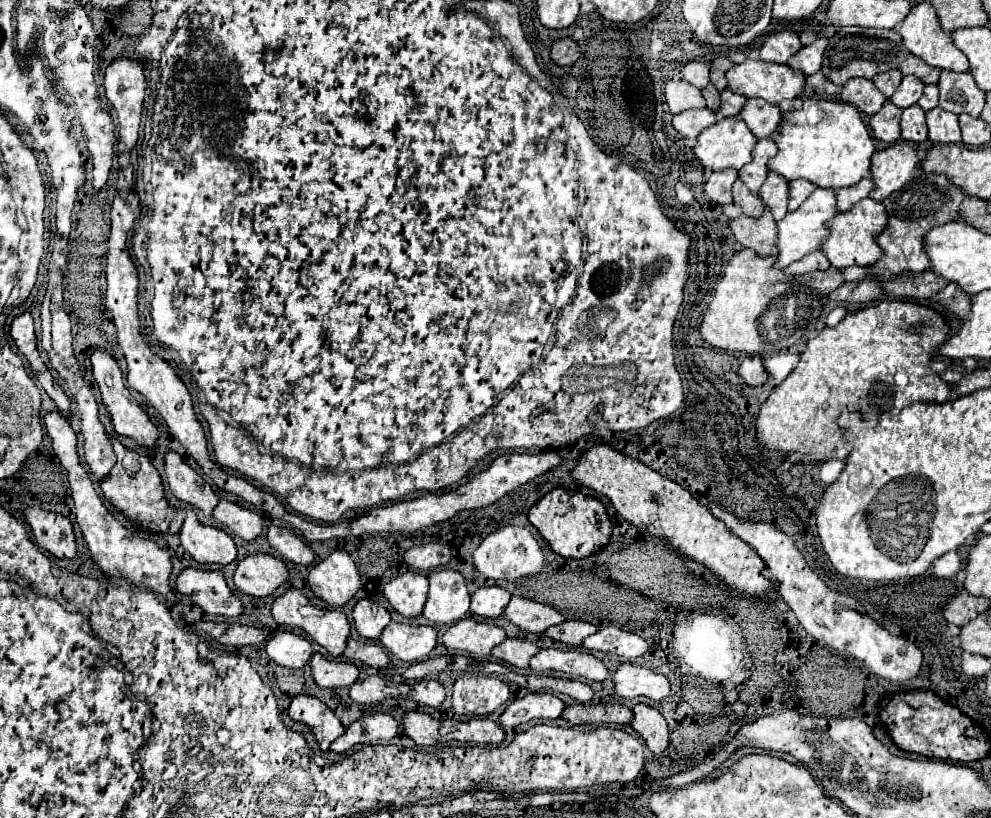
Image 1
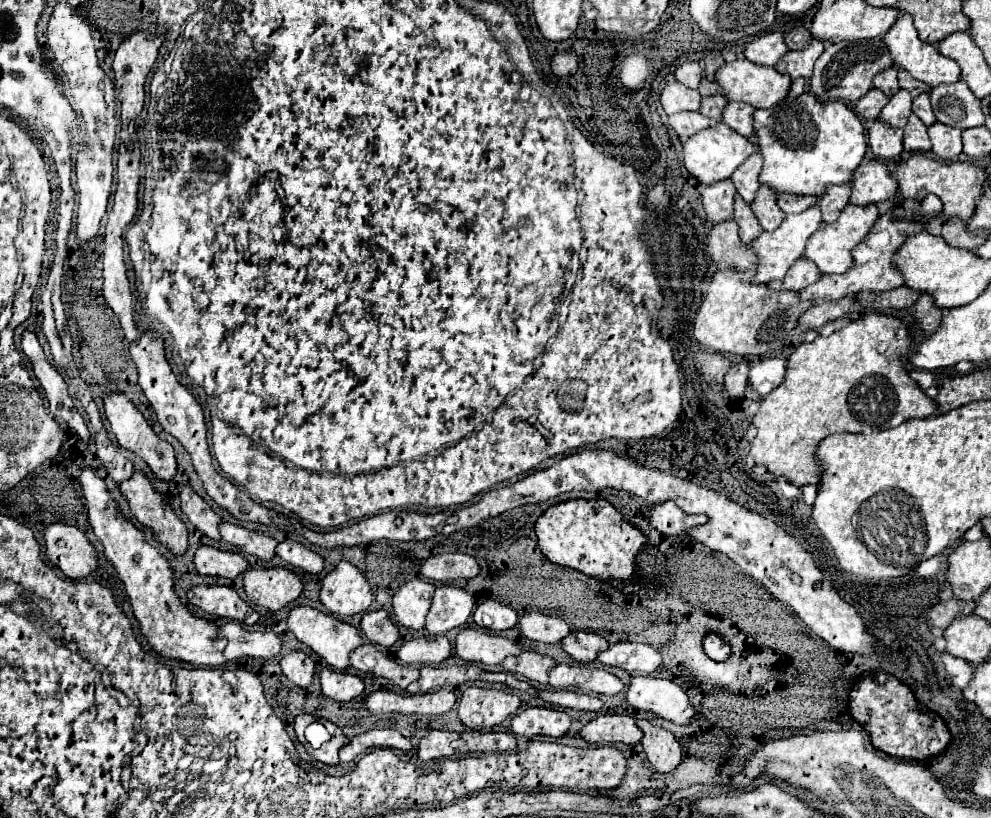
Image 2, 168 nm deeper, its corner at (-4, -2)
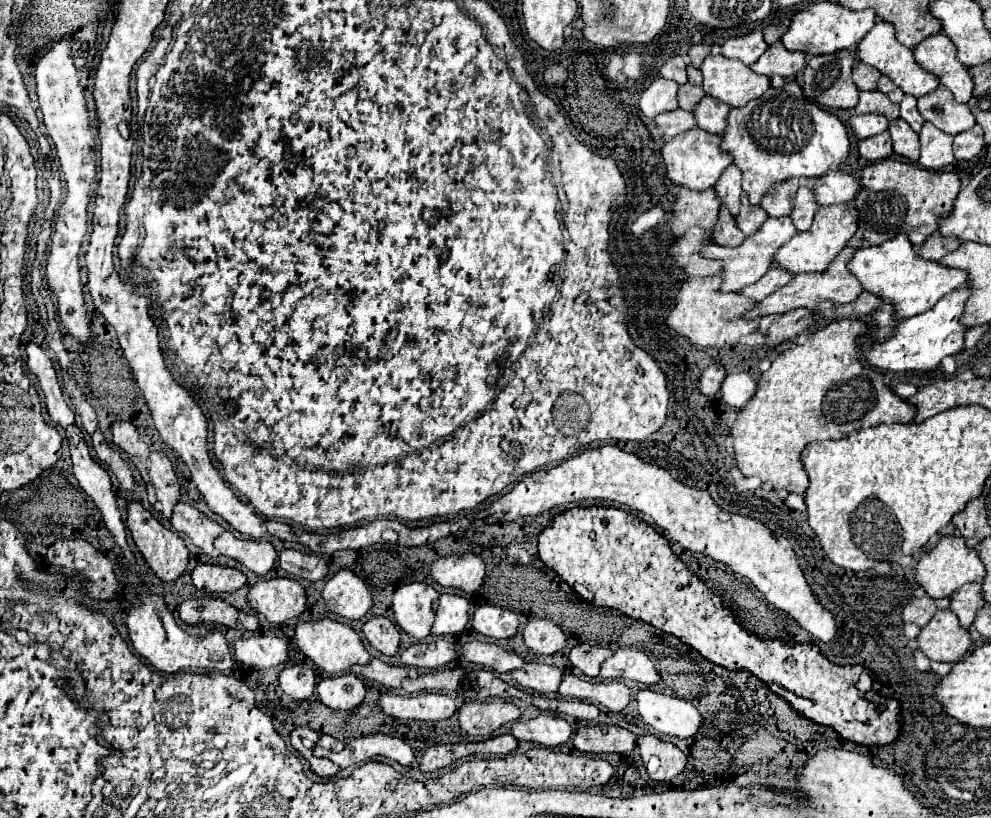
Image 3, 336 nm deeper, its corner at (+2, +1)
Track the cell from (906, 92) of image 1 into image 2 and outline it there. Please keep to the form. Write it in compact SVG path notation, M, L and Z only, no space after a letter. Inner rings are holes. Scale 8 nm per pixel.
M898 90L898 94L892 96L890 102L882 108L878 120L892 128L904 128L910 116L910 106L912 106L912 96L906 90Z

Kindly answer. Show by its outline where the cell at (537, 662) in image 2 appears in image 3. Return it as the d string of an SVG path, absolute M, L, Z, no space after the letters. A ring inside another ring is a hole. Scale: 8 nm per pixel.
M524 663L524 667L510 671L510 677L528 691L538 691L538 693L556 693L558 691L558 683L562 681L564 671L552 665L544 665L544 663Z

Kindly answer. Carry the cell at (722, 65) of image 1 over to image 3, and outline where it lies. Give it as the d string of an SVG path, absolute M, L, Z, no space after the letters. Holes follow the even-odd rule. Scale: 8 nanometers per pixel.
M700 43L700 45L694 45L690 51L688 51L688 55L690 55L690 61L692 61L692 65L696 67L696 69L700 69L700 65L702 65L702 61L710 55L710 45L704 45L704 43Z

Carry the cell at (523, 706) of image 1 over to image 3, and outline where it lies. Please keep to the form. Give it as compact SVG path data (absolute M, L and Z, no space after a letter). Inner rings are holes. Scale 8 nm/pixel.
M536 715L528 721L512 723L512 735L520 741L530 741L546 747L558 747L570 741L572 727L566 719L556 715Z

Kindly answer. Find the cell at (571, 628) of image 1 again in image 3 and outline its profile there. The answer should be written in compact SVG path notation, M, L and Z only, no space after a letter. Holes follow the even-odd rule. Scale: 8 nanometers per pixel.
M578 643L576 647L572 647L568 659L570 663L580 669L584 675L588 677L598 677L600 673L600 665L604 659L608 659L612 655L610 649L600 647L600 645L590 645L590 643Z

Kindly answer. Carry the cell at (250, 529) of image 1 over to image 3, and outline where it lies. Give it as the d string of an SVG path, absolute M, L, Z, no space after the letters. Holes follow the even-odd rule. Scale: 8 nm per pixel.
M222 531L216 537L214 545L222 555L236 559L260 577L266 575L276 561L276 549L272 543L256 539L238 539L230 531Z

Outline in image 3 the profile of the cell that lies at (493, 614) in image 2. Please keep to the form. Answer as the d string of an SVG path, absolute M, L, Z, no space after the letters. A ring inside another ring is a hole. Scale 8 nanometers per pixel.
M480 605L472 617L472 627L492 639L512 637L518 629L518 617L496 605Z

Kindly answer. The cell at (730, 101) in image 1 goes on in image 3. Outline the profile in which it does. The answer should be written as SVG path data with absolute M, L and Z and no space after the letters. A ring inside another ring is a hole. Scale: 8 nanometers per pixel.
M690 83L682 85L682 87L678 89L680 109L684 109L684 111L692 111L694 105L698 105L698 101L702 101L704 95L706 95L706 93L702 91L702 87L694 87L694 85L690 85Z

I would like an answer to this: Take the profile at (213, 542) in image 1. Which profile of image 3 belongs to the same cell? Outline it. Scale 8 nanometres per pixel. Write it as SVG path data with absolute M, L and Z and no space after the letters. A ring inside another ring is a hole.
M200 563L192 571L192 581L196 589L204 589L208 593L224 593L224 591L240 589L246 583L246 575L234 567Z

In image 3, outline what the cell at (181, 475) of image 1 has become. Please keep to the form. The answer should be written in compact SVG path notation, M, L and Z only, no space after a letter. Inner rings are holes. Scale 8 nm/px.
M176 503L174 513L170 523L174 525L176 531L186 533L190 537L190 541L200 547L206 555L220 555L218 549L214 547L214 539L216 535L220 535L224 529L220 523L212 521L210 517L206 517L202 511L198 511L194 505L190 503Z

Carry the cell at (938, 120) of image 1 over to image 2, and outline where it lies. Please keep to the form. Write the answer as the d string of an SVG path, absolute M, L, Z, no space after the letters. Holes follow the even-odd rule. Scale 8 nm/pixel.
M934 122L928 128L928 136L932 142L932 152L940 160L952 162L962 154L962 138L960 138L958 128L950 128L950 126L944 126L940 122Z

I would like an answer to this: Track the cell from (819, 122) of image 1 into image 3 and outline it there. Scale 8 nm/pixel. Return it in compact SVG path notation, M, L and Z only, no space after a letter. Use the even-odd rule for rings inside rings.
M790 81L784 85L784 89L770 87L770 91L766 91L760 99L754 99L744 107L732 109L730 119L728 119L728 129L722 137L722 149L730 151L734 155L734 163L742 169L744 173L742 189L748 193L750 203L760 205L762 197L770 193L776 185L788 179L822 177L830 169L836 169L840 163L844 163L850 155L850 135L848 135L846 125L834 113L808 101L802 95L800 85Z

